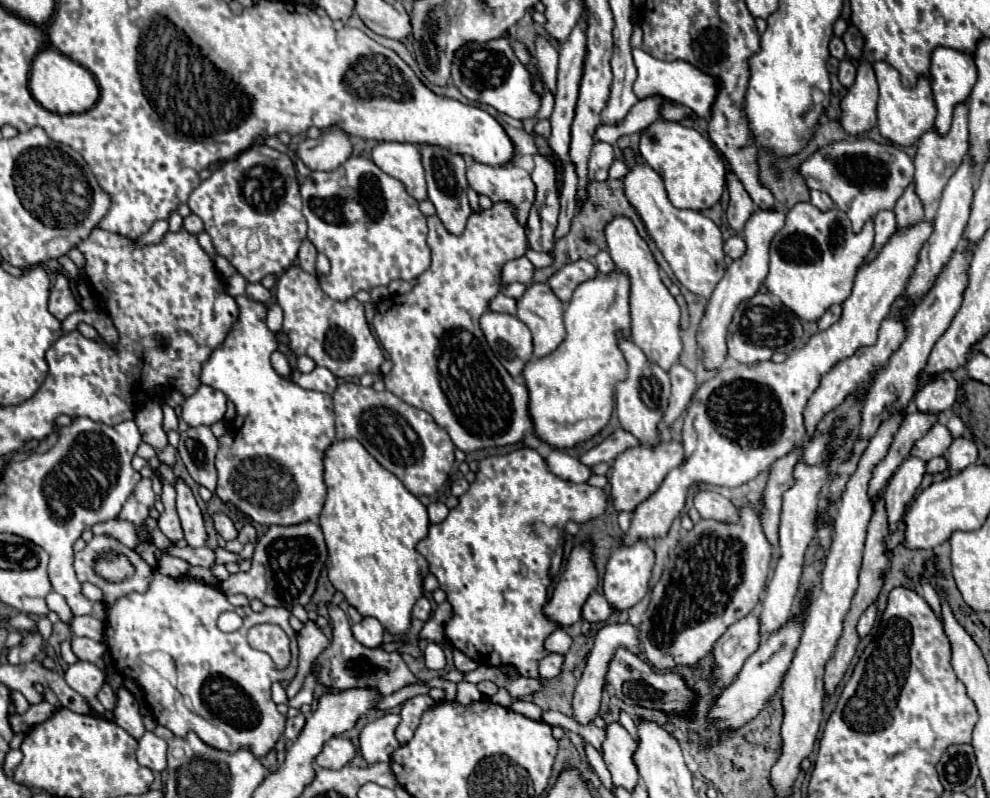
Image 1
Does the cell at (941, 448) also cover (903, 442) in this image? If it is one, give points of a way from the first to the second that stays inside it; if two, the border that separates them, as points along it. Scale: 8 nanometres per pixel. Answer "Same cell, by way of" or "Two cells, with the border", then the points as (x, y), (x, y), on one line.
Two cells, with the border (910, 455), (914, 442), (922, 438), (928, 432), (929, 427), (932, 427), (933, 423), (941, 419)

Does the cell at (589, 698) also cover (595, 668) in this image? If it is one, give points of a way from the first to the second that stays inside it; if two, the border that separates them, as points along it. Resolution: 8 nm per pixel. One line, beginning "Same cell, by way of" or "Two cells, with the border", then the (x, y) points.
Same cell, by way of (595, 685)

